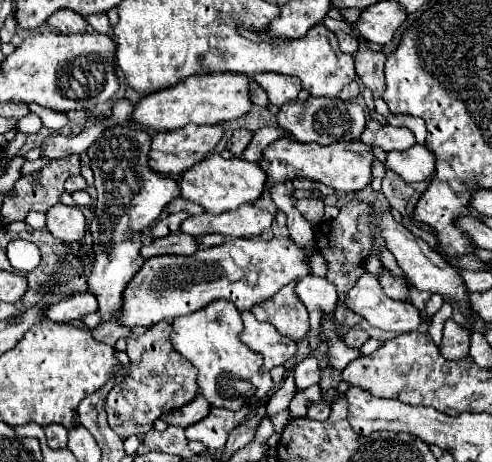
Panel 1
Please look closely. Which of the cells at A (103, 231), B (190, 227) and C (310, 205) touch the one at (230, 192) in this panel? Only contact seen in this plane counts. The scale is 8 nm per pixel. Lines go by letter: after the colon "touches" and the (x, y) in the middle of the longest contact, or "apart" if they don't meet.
A: touches (178, 186)
B: touches (228, 210)
C: apart

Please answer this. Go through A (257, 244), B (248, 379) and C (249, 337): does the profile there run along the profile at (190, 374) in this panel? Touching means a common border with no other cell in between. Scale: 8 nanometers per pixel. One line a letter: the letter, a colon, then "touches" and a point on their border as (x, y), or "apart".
A: touches (159, 322)
B: touches (184, 358)
C: apart

